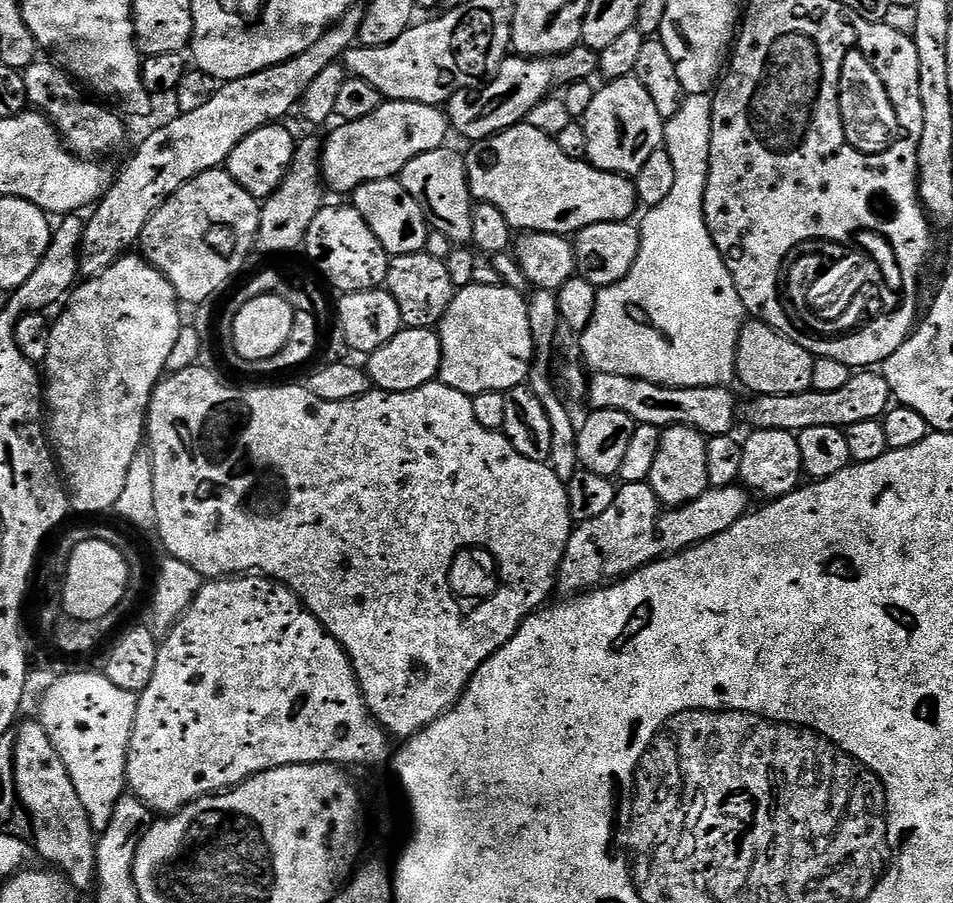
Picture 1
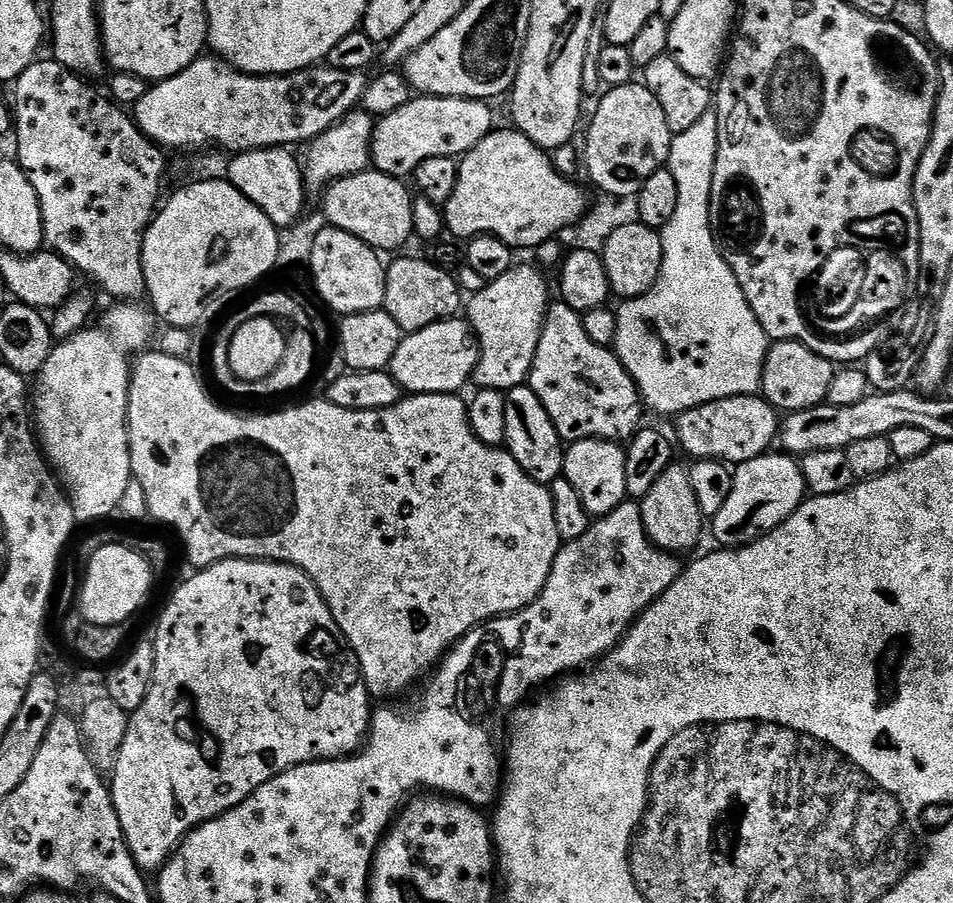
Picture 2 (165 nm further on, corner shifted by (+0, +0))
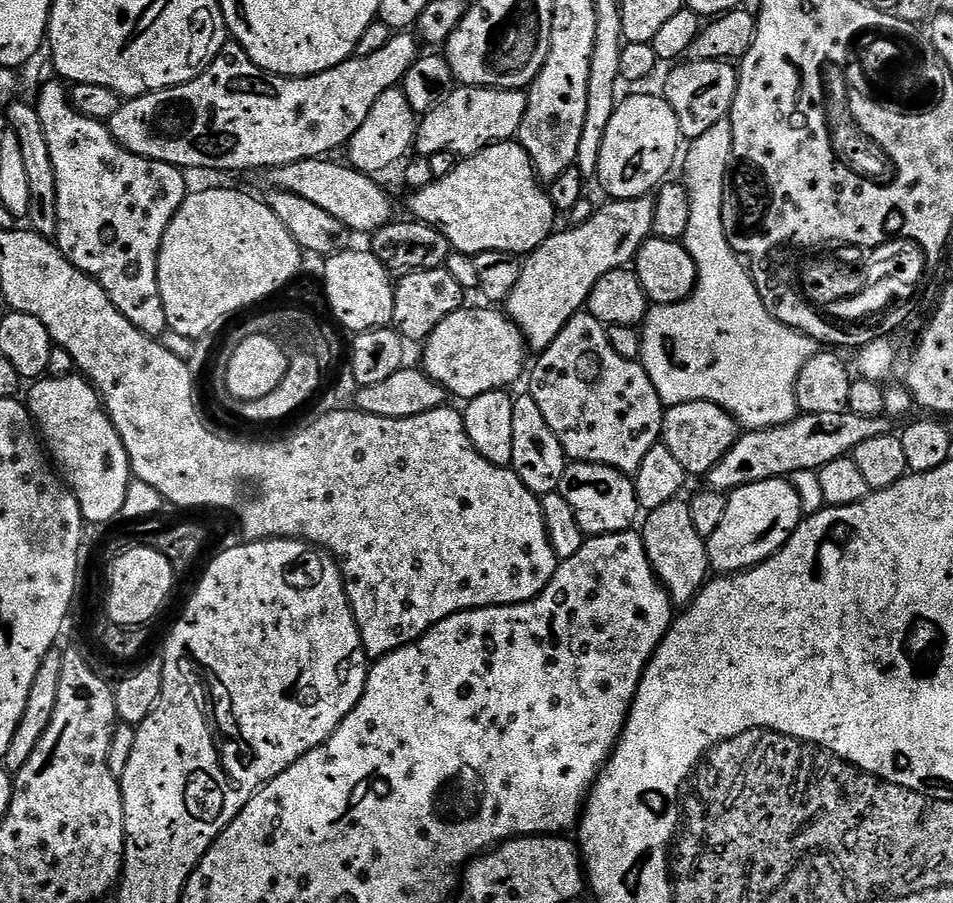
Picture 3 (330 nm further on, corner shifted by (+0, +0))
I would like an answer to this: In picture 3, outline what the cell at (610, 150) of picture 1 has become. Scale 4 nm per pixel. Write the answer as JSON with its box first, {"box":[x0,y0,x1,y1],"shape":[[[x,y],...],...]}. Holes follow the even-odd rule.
{"box":[595,95,682,200],"shape":[[[663,95],[628,96],[623,100],[624,97],[615,105],[613,116],[606,126],[595,179],[604,187],[608,198],[637,200],[639,196],[649,195],[659,188],[665,183],[667,176],[664,175],[675,164],[677,167],[682,137],[678,118],[674,118],[674,110],[670,110]]]}

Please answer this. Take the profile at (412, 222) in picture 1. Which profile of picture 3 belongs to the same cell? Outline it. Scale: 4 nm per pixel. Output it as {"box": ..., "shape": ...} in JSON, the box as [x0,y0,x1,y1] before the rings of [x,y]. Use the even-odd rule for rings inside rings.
{"box":[259,158,393,234],"shape":[[[332,158],[299,160],[277,168],[263,169],[259,176],[266,186],[265,189],[289,192],[298,194],[298,198],[306,198],[306,202],[314,202],[314,206],[338,218],[338,222],[342,222],[353,233],[371,234],[383,228],[393,219],[391,198],[384,193],[382,185],[372,181],[375,179],[371,175],[341,164],[335,164]]]}

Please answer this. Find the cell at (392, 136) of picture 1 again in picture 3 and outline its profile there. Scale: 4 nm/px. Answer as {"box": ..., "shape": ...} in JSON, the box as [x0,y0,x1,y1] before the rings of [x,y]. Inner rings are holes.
{"box":[414,86,527,158],"shape":[[[457,86],[434,110],[419,117],[414,148],[421,156],[449,152],[457,158],[475,156],[489,144],[503,144],[519,133],[526,112],[527,91],[514,88]]]}

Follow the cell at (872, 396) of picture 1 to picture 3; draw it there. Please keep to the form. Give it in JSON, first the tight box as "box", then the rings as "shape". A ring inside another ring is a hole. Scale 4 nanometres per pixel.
{"box":[661,402,737,477],"shape":[[[682,402],[664,409],[661,441],[670,450],[670,454],[674,454],[675,460],[689,477],[707,477],[708,471],[722,459],[726,450],[734,446],[737,435],[736,419],[714,402]]]}

